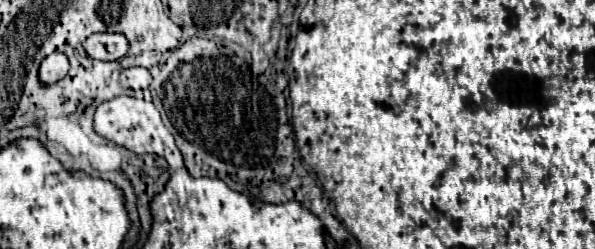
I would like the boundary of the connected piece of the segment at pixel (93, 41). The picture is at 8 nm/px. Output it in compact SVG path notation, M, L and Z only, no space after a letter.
M94 33L84 41L88 57L96 61L118 61L128 51L128 41L118 33Z

